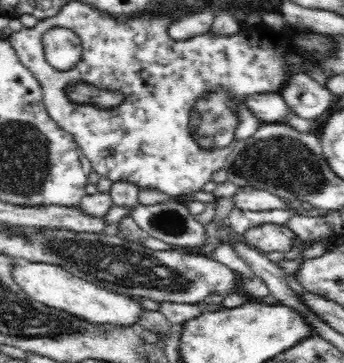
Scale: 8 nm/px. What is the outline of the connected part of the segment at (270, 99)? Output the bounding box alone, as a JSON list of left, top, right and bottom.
[245,93,291,123]

